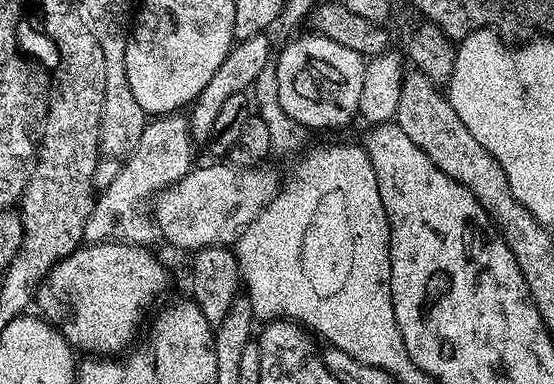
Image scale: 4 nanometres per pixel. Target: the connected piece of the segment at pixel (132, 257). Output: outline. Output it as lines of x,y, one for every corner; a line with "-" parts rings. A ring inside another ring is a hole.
126,240
84,243
51,267
47,277
35,290
34,307
54,324
63,333
67,343
76,349
84,348
87,351
84,353
98,354
103,358
126,353
132,347
130,344
134,342
135,335
143,324
147,307
167,288
167,268
151,251
150,247
129,244

